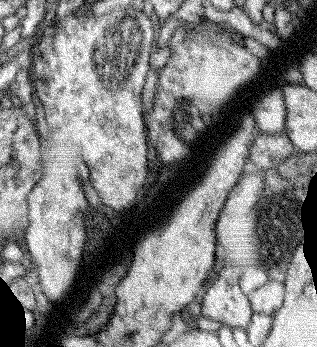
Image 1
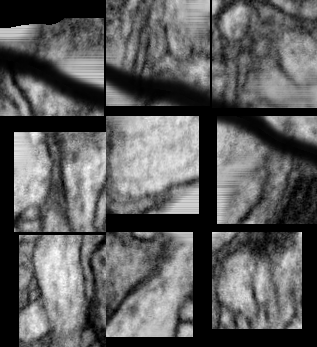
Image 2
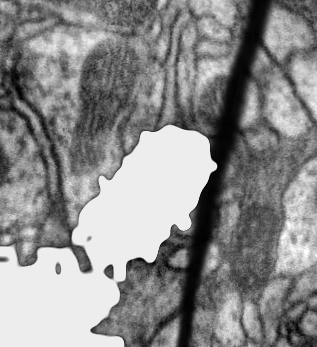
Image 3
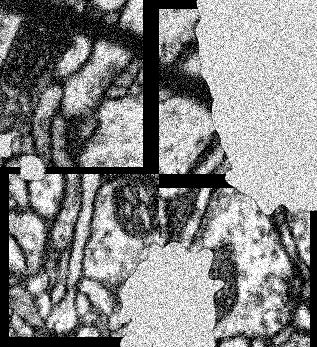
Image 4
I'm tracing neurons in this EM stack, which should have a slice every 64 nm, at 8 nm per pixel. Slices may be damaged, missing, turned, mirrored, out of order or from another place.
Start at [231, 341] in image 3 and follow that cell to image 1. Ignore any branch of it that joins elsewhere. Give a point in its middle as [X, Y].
[228, 305]

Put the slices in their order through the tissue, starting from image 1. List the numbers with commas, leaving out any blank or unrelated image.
1, 4, 2, 3

